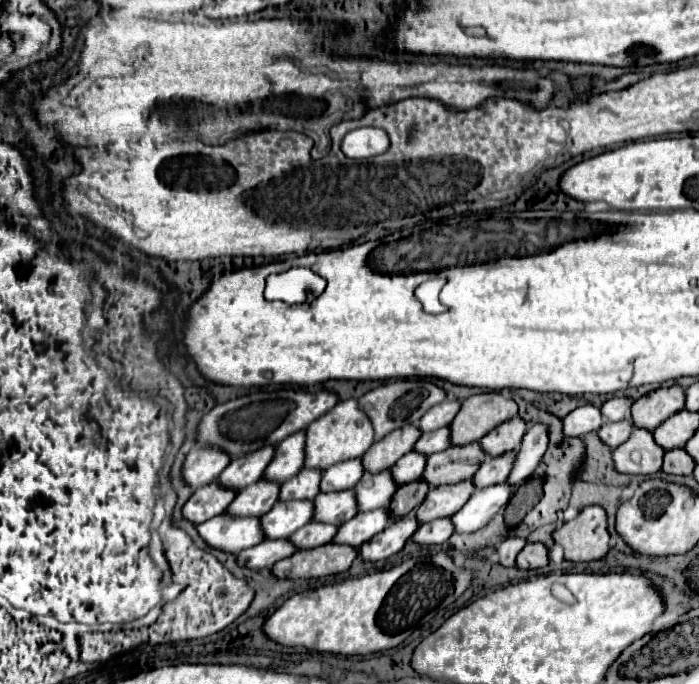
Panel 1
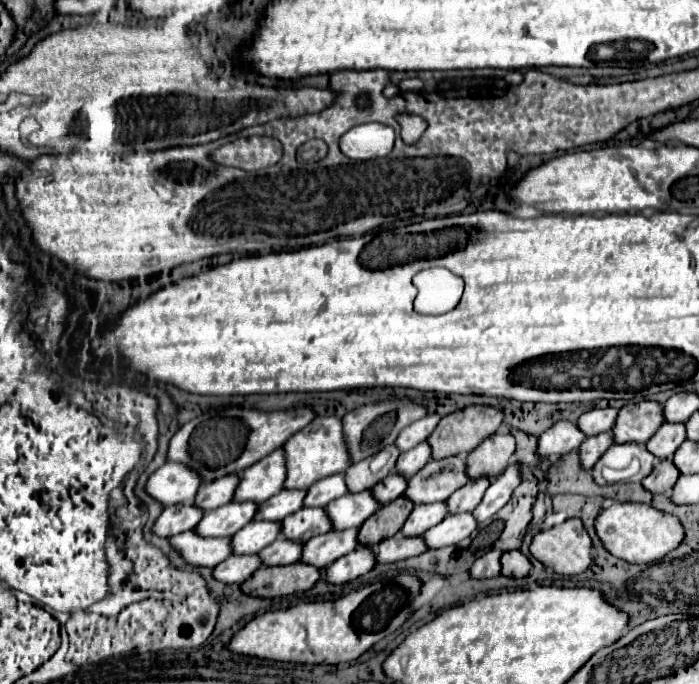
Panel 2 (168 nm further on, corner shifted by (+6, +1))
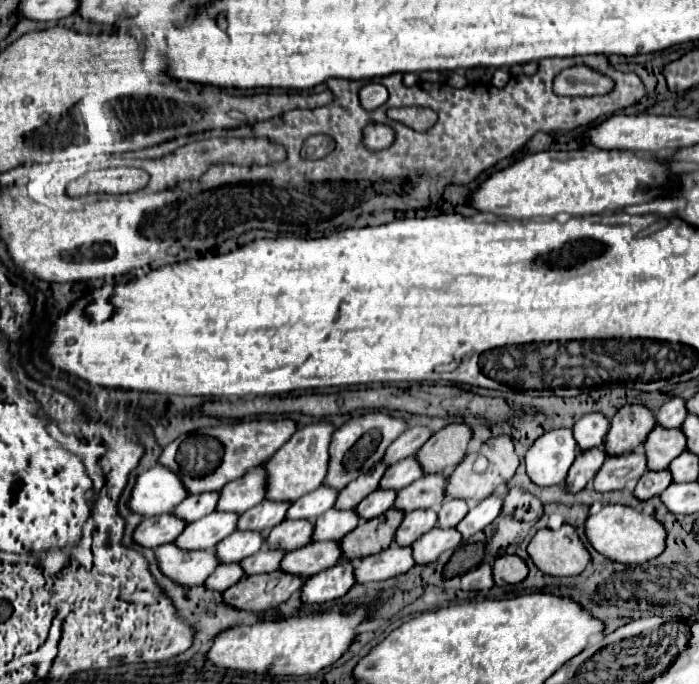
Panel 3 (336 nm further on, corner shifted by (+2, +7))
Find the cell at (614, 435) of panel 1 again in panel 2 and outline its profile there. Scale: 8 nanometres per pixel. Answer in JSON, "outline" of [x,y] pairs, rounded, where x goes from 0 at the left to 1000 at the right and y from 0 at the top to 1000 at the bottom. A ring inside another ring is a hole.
{"outline":[[[858,633],[858,636],[838,639],[835,648],[830,651],[830,674],[833,674],[833,683],[847,686],[850,677],[864,665],[864,659],[867,659],[876,648],[878,648],[878,642],[876,642],[873,633]]]}

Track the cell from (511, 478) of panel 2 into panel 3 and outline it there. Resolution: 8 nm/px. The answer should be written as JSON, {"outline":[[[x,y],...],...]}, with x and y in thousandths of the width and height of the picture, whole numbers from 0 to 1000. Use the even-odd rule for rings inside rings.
{"outline":[[[707,724],[692,730],[687,738],[678,738],[672,750],[652,768],[661,788],[664,791],[672,788],[678,779],[690,776],[698,765],[704,765],[715,750],[715,738],[718,738],[718,730],[707,730]]]}

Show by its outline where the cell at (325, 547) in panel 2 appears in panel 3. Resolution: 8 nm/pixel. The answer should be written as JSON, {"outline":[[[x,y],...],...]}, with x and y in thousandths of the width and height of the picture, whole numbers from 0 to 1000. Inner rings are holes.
{"outline":[[[458,791],[458,794],[441,794],[438,800],[429,800],[423,806],[415,806],[401,820],[401,832],[406,838],[426,841],[429,846],[446,844],[458,838],[461,832],[469,832],[486,820],[486,803],[481,791]]]}

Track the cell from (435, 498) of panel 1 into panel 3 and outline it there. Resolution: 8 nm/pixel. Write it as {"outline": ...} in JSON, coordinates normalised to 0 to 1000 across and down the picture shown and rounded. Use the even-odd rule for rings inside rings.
{"outline":[[[601,744],[601,747],[581,750],[564,782],[564,794],[572,800],[587,800],[595,791],[595,785],[604,785],[624,768],[624,756],[627,753],[618,744]]]}

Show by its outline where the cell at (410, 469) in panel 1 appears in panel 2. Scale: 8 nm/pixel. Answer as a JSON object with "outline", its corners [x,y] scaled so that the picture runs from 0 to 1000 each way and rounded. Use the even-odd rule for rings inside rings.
{"outline":[[[561,689],[555,697],[549,697],[544,706],[538,706],[538,712],[532,712],[532,721],[549,738],[549,735],[558,735],[561,730],[578,724],[581,712],[584,712],[584,700],[572,692]]]}

